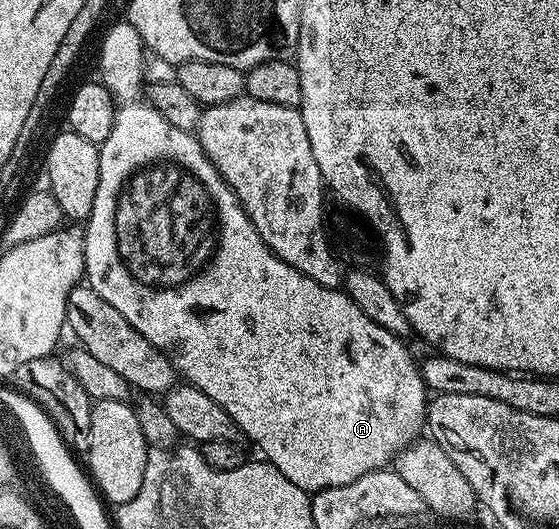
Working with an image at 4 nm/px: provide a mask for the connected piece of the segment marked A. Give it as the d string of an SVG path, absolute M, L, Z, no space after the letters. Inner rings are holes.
M120 20L116 26L111 26L107 30L107 35L103 38L103 43L99 46L99 70L101 81L107 87L107 93L118 105L115 108L115 123L113 124L113 132L109 132L109 136L99 146L99 183L97 184L97 196L93 196L93 208L91 215L85 219L85 229L83 231L83 243L85 244L85 282L86 285L93 288L93 292L97 292L97 296L101 296L101 300L105 300L105 304L113 304L113 308L117 308L117 312L121 312L121 316L125 316L125 320L129 320L129 324L133 324L133 328L137 328L137 332L141 332L141 336L145 336L145 340L149 340L149 344L153 344L158 350L162 350L171 360L172 366L180 375L183 374L190 385L197 387L201 392L205 392L205 396L209 396L209 400L217 400L217 404L221 404L221 408L225 408L225 412L229 412L229 416L237 424L240 435L244 439L248 438L257 449L260 450L262 457L266 461L275 465L284 476L289 476L289 480L293 480L293 484L297 484L297 488L308 492L323 490L326 486L344 486L345 484L353 484L353 480L357 480L361 476L365 476L370 470L381 470L392 465L393 459L401 453L403 449L410 446L412 442L420 437L419 429L424 429L427 420L427 403L429 401L429 391L427 385L423 383L421 366L418 361L411 359L411 354L407 351L408 343L397 337L393 332L385 332L385 328L381 328L381 324L373 324L373 320L369 320L369 316L365 316L365 312L361 312L361 308L357 308L357 304L353 304L353 300L346 292L339 288L322 286L317 284L317 280L313 280L309 276L305 276L301 272L297 272L297 268L293 268L289 264L285 264L272 254L269 247L265 244L265 240L261 240L261 236L257 232L257 228L251 222L251 217L245 212L245 208L239 202L239 197L233 192L233 188L229 188L229 184L220 176L219 169L209 160L209 156L201 148L198 137L190 130L182 130L181 128L173 128L173 124L165 120L165 116L150 105L145 98L145 81L143 82L143 54L145 55L145 47L141 36L137 32L137 28L133 28L130 22Z

